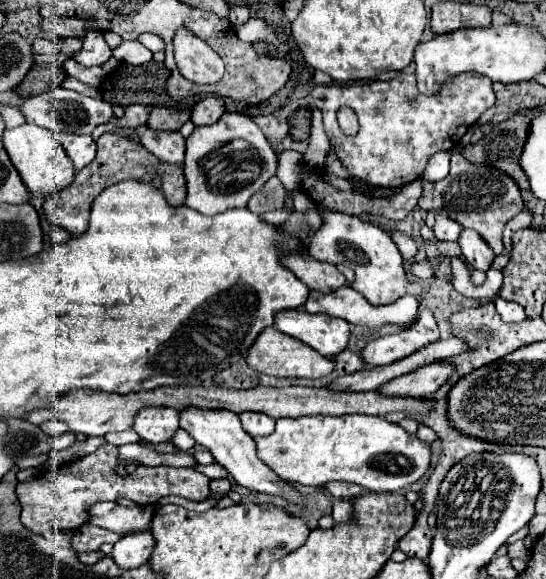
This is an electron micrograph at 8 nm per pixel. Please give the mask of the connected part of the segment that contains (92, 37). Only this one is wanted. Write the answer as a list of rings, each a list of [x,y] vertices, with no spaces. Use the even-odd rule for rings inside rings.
[[[88,32],[84,36],[80,52],[76,52],[72,58],[80,66],[102,66],[112,56],[112,50],[102,38],[102,32]]]

